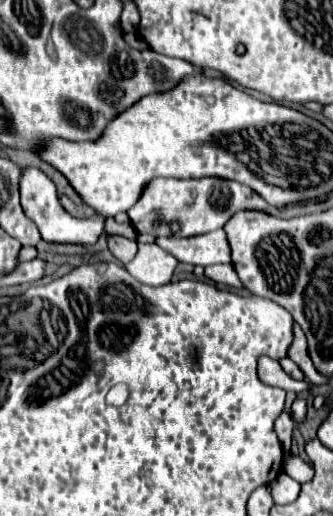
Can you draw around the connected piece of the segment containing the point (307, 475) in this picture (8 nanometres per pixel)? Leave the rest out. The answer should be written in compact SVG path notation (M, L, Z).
M290 454L285 459L284 469L293 480L297 480L301 484L303 482L309 482L313 478L313 468L307 462L303 462L299 456Z

